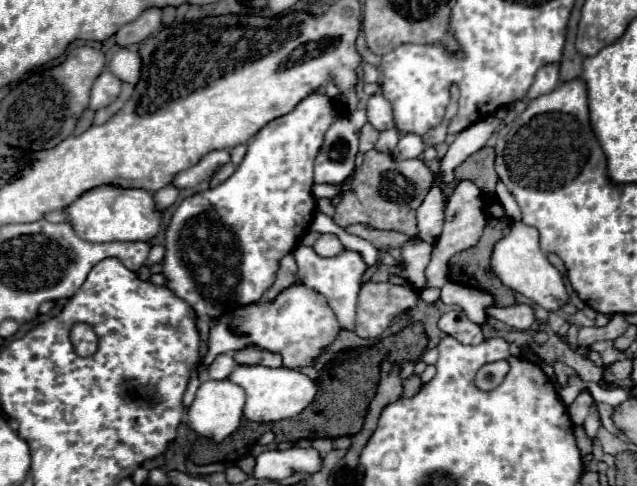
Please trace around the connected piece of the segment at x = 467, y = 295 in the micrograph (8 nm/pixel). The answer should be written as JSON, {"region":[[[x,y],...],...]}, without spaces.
{"region":[[[448,281],[442,289],[440,289],[440,301],[446,305],[458,305],[464,309],[464,313],[468,313],[468,319],[484,325],[488,321],[488,307],[494,305],[494,299],[488,291],[482,289],[474,289],[474,287],[466,287],[454,281]]]}

